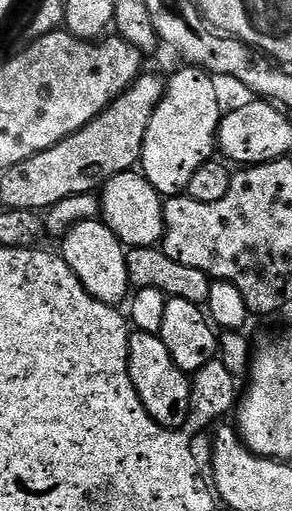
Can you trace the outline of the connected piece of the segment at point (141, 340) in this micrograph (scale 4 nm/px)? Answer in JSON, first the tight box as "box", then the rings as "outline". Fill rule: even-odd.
{"box":[128,332,190,430],"outline":[[[133,332],[128,338],[128,374],[142,399],[142,407],[164,429],[179,430],[188,420],[188,399],[190,397],[190,377],[183,373],[170,359],[166,343],[154,333]]]}

